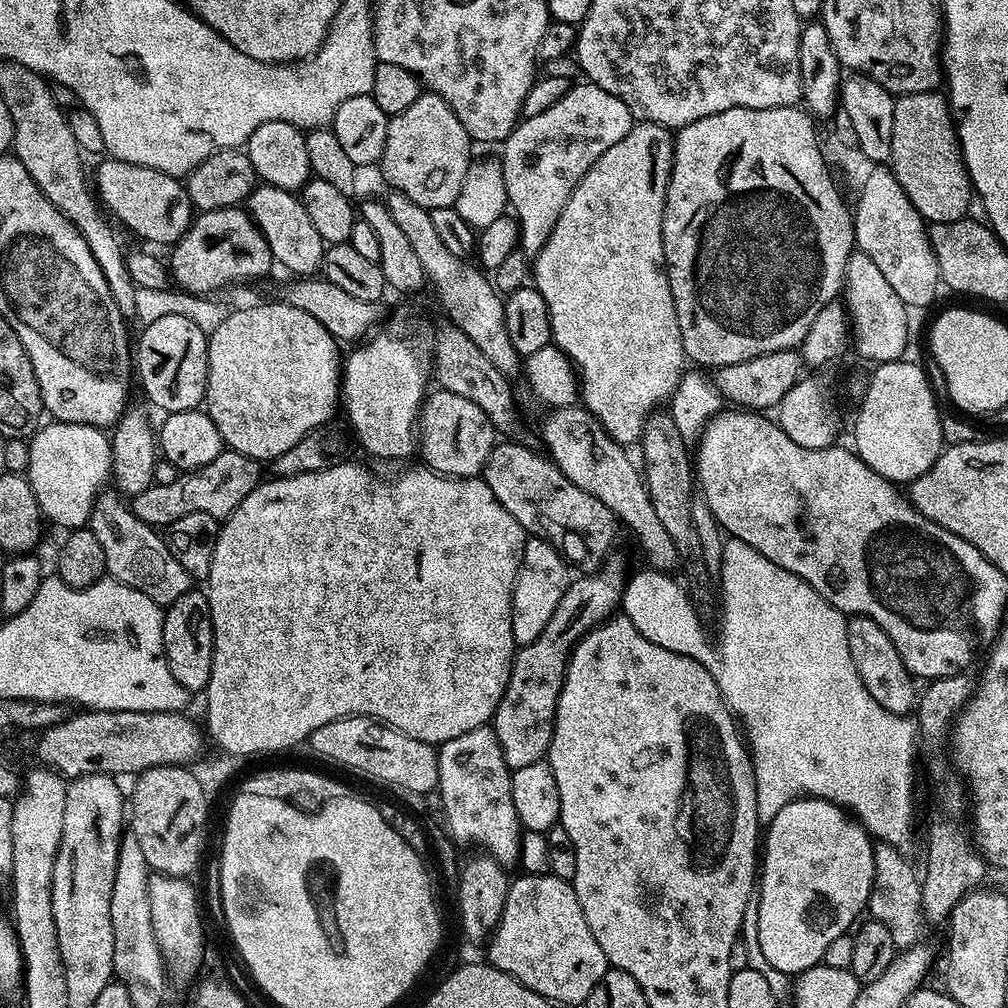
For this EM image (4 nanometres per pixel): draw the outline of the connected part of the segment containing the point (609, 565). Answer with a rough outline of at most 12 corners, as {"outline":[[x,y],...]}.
{"outline":[[622,561],[573,579],[512,658],[490,721],[510,769],[547,757],[572,651],[609,619]]}

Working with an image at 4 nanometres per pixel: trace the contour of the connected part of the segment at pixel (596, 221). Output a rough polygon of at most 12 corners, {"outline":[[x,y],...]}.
{"outline":[[633,123],[534,261],[578,396],[625,446],[686,371],[674,136]]}

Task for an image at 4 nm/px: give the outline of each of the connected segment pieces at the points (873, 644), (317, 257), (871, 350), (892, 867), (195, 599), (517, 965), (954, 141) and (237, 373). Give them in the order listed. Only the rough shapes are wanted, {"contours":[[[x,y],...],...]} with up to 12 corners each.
{"contours":[[[848,620],[850,658],[870,698],[894,714],[917,681],[878,622]],[[261,183],[246,211],[296,278],[326,245],[297,193]],[[866,253],[847,260],[853,347],[877,364],[907,353],[909,309]],[[874,846],[869,915],[898,950],[923,939],[921,879],[899,849]],[[203,591],[164,613],[170,674],[203,693],[212,669],[212,619]],[[509,883],[487,963],[582,1006],[610,967],[571,883]],[[897,96],[890,167],[928,224],[974,189],[947,99]],[[283,302],[208,336],[208,417],[271,462],[342,400],[341,345]]]}

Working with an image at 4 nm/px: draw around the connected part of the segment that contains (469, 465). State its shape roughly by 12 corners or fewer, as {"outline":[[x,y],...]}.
{"outline":[[425,395],[418,452],[442,476],[479,477],[498,429],[470,398]]}

